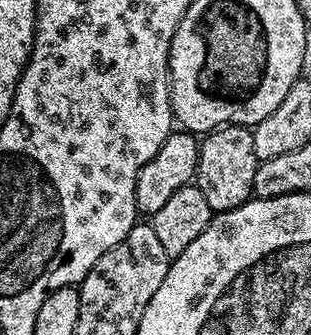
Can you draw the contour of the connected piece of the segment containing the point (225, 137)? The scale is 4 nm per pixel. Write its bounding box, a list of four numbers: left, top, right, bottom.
[194,127,259,212]

